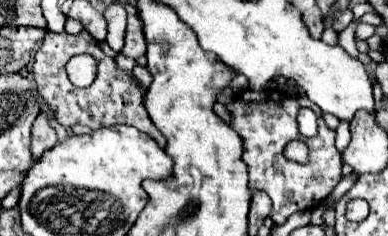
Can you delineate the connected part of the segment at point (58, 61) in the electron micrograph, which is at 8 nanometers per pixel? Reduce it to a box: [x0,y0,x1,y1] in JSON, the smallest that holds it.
[33,30,165,148]

